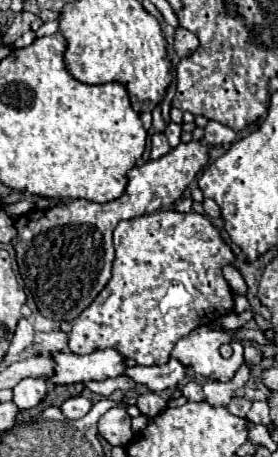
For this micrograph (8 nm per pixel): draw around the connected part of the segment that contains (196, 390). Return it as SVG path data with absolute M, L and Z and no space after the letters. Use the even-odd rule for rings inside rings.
M194 381L189 382L183 389L182 394L189 402L203 401L202 386Z

